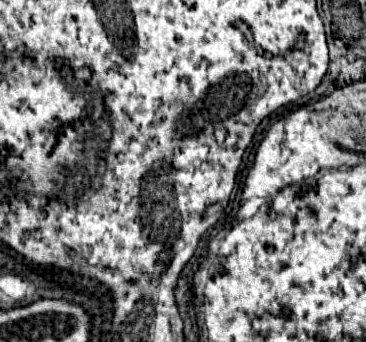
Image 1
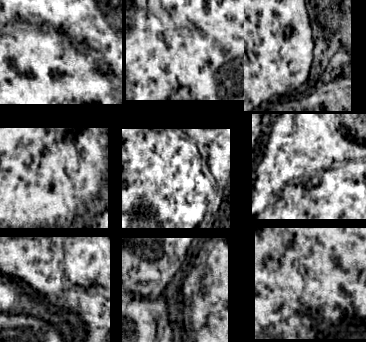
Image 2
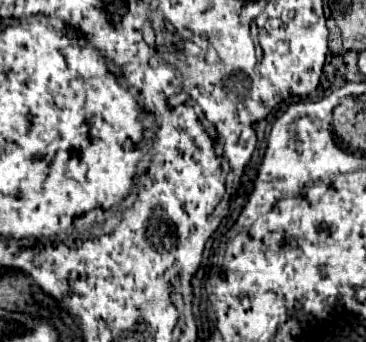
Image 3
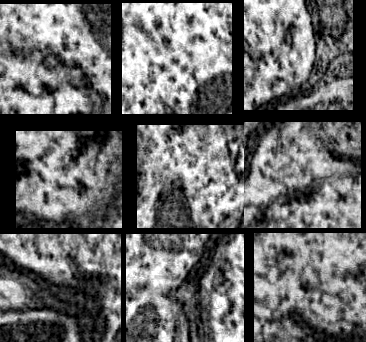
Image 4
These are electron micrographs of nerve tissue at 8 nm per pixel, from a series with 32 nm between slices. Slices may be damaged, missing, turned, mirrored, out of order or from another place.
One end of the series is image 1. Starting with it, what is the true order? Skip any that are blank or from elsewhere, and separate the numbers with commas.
1, 4, 2, 3

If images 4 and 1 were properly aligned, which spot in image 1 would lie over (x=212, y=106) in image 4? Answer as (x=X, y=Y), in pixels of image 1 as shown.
(x=225, y=103)

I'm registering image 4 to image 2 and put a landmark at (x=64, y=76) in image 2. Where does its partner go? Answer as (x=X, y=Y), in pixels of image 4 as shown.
(x=52, y=90)

